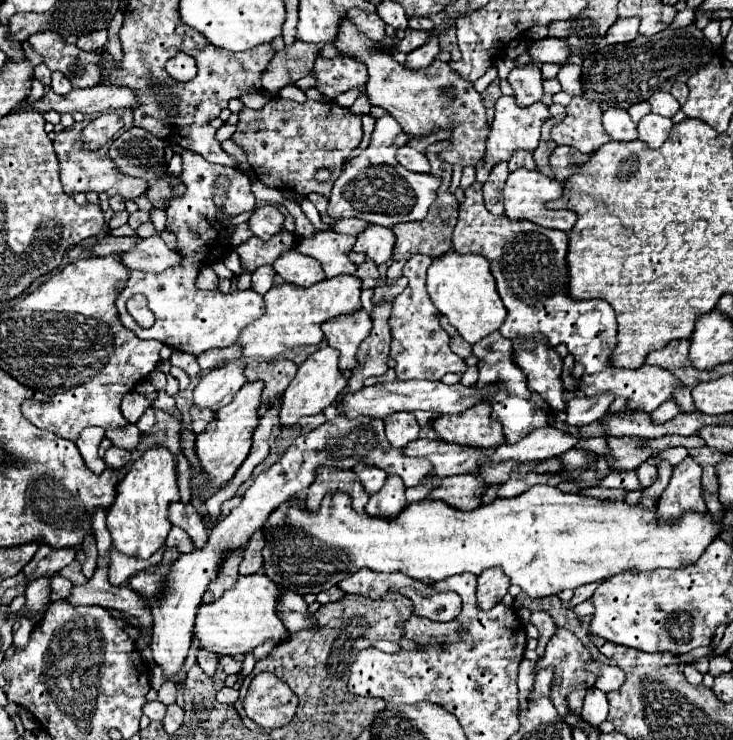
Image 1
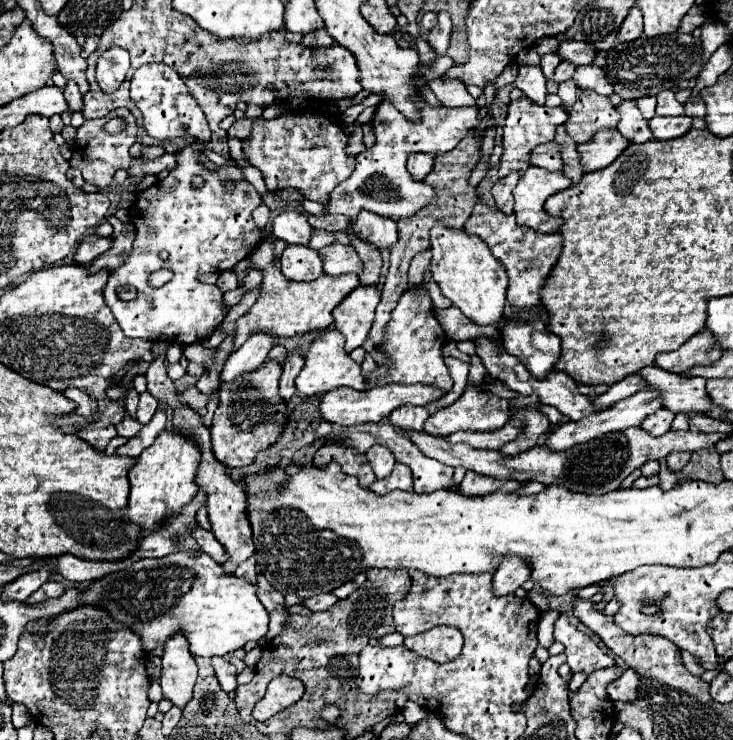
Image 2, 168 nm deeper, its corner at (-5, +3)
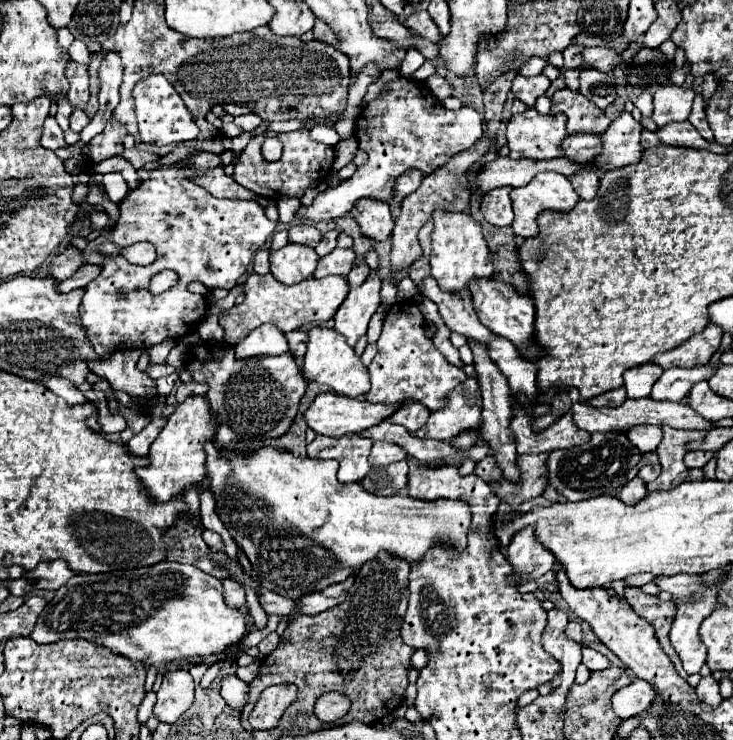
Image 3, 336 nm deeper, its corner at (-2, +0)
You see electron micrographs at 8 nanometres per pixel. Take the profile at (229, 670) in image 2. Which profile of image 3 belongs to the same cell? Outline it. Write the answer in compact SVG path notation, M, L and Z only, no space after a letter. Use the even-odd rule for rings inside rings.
M229 675L221 681L221 697L235 711L241 711L249 699L249 687L237 675Z

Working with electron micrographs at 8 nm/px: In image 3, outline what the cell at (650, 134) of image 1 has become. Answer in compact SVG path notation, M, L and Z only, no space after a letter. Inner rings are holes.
M669 123L665 127L661 127L657 131L659 139L665 145L673 145L673 147L689 147L689 149L701 149L701 141L703 137L699 135L699 131L689 123Z

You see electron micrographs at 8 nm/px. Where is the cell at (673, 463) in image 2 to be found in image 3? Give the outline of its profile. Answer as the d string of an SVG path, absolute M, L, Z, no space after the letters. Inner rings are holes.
M689 451L689 453L685 455L685 465L687 465L689 469L701 469L701 467L705 467L707 461L713 459L713 457L715 457L715 451Z

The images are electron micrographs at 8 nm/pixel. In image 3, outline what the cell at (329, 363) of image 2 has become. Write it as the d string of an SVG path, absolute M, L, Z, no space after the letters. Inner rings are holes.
M311 327L309 329L309 345L303 359L303 375L307 381L317 381L329 385L335 393L345 397L359 397L369 391L369 373L367 367L361 363L361 357L355 355L353 347L345 341L343 335L339 335L335 329L329 327Z

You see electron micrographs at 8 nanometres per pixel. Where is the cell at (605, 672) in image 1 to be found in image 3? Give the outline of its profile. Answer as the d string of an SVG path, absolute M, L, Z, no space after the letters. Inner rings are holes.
M637 679L613 695L613 711L621 719L629 719L649 709L653 699L655 699L653 687L647 681Z

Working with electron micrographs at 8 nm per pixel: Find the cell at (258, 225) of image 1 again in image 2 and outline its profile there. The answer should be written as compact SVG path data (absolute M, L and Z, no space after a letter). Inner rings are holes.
M282 210L272 220L272 234L288 244L308 244L312 226L306 222L306 216L296 210Z

